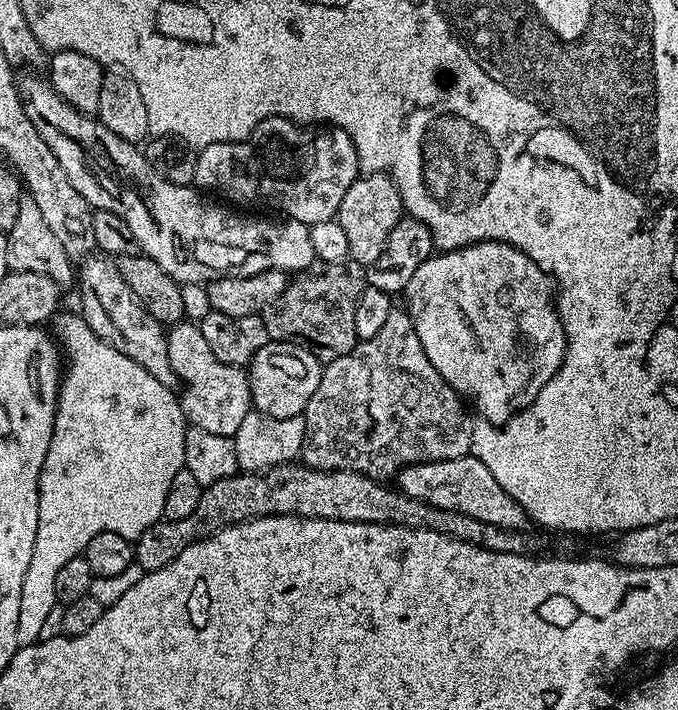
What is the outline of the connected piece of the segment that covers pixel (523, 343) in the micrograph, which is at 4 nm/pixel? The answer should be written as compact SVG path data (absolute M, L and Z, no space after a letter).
M483 240L477 244L467 244L465 248L455 248L453 252L437 251L429 256L426 262L422 262L418 266L418 270L414 270L414 278L410 278L402 296L403 299L408 299L406 311L414 322L414 330L418 334L418 342L422 342L422 350L426 350L426 358L430 358L430 366L434 366L434 370L438 370L438 374L442 374L445 382L471 405L474 412L474 407L476 407L475 415L479 419L488 420L497 426L505 424L511 416L518 415L522 409L534 402L534 398L538 398L538 390L542 390L542 386L546 386L546 382L550 382L550 378L554 378L562 366L568 343L564 337L564 327L560 321L560 315L556 312L554 281L526 253L514 246L493 240Z

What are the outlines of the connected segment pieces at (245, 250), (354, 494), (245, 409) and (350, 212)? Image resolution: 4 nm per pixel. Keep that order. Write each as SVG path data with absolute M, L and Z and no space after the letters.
M23 77L19 85L30 122L38 126L38 134L54 150L54 158L66 170L70 186L86 198L93 210L118 214L130 226L141 253L154 258L177 284L207 286L223 276L262 274L262 270L271 268L295 274L312 267L316 255L307 224L287 218L259 220L243 216L243 211L217 202L195 187L168 182L155 172L137 145L106 130L95 115L70 106L47 79Z
M303 462L280 464L267 472L240 472L230 478L207 485L194 509L194 514L177 520L160 519L134 541L134 560L144 572L153 572L178 558L186 546L205 540L208 536L246 520L260 516L301 516L304 520L333 520L334 522L362 522L363 524L393 524L403 528L425 528L479 548L502 554L526 556L535 553L536 544L519 528L499 528L488 522L478 522L468 514L442 510L410 498L399 487L387 488L387 483L360 472L338 470L323 472Z
M181 322L167 329L170 366L174 366L177 381L184 384L179 393L184 419L193 428L210 430L210 434L235 436L246 414L253 411L248 373L243 367L223 364L214 358L206 338L202 338L199 323Z
M369 172L361 175L346 190L346 198L342 198L342 206L336 211L336 221L346 234L350 250L351 263L367 266L375 262L378 254L382 254L382 246L386 246L386 238L390 238L390 230L398 226L405 215L404 203L398 194L398 186L387 172Z

